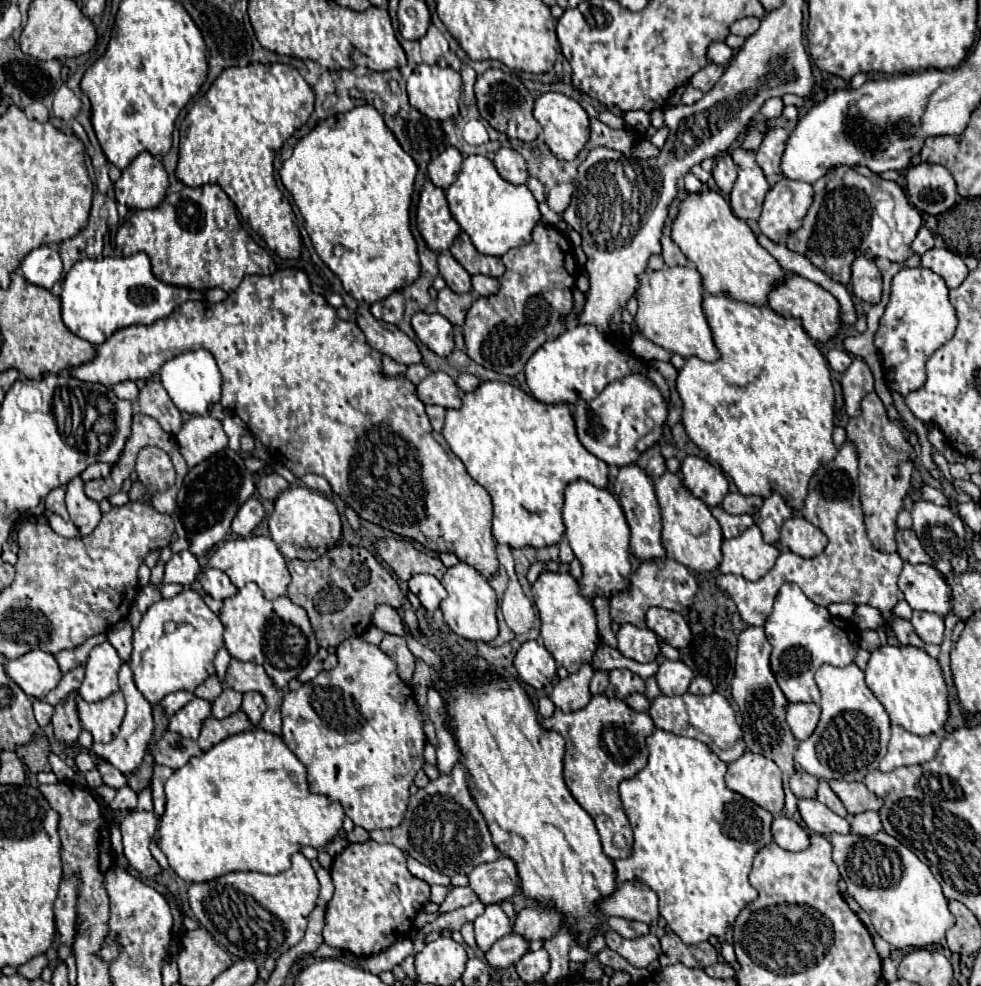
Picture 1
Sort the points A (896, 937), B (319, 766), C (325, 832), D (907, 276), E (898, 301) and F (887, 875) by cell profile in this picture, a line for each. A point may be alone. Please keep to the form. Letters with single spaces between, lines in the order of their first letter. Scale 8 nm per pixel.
A F
B
C
D E

